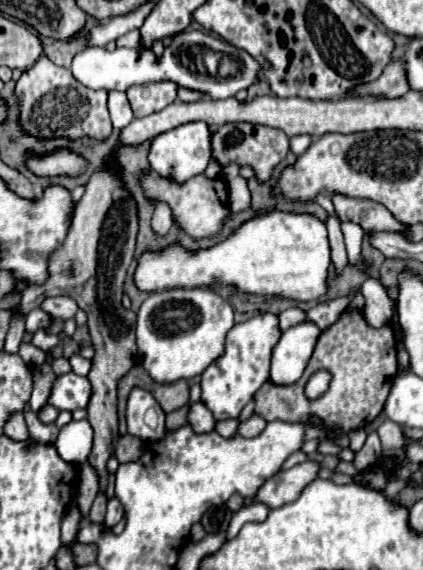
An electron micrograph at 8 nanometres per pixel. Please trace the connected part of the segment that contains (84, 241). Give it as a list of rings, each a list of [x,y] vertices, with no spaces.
[[[96,170],[86,186],[82,200],[76,206],[76,214],[72,220],[72,228],[62,242],[62,248],[54,252],[48,260],[48,278],[46,284],[28,286],[22,292],[20,314],[26,316],[30,310],[38,308],[50,296],[70,296],[78,302],[78,306],[88,316],[88,334],[94,346],[92,368],[88,372],[88,380],[92,384],[90,404],[86,406],[88,422],[94,428],[94,448],[90,452],[90,464],[100,474],[100,488],[106,490],[108,474],[106,462],[114,456],[118,434],[118,380],[136,364],[136,338],[134,324],[136,314],[132,310],[122,308],[122,286],[126,278],[126,270],[134,258],[138,234],[138,216],[134,198],[122,190],[122,184],[116,180],[112,170]]]

